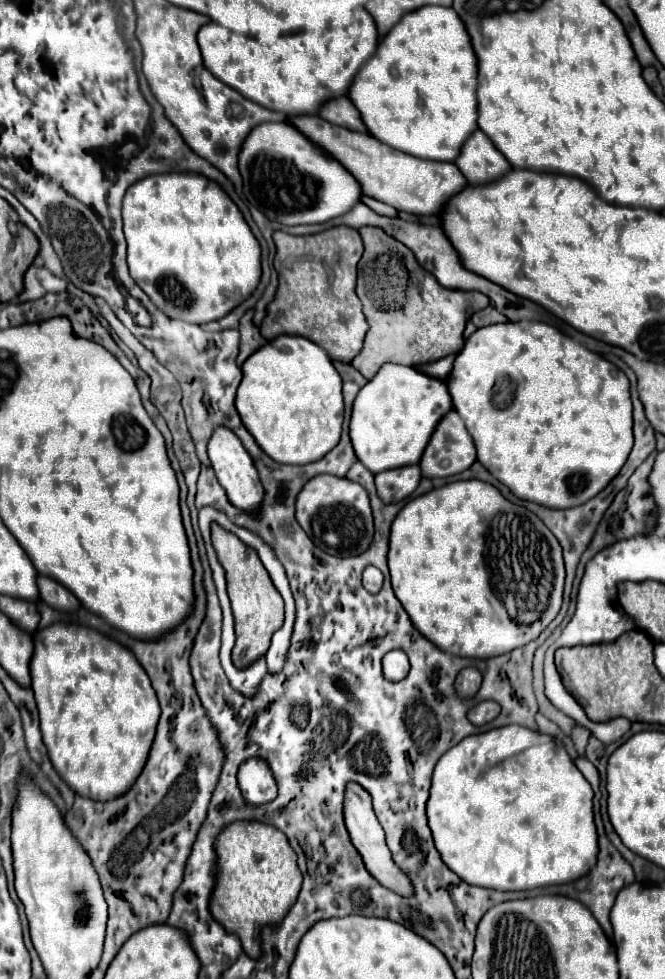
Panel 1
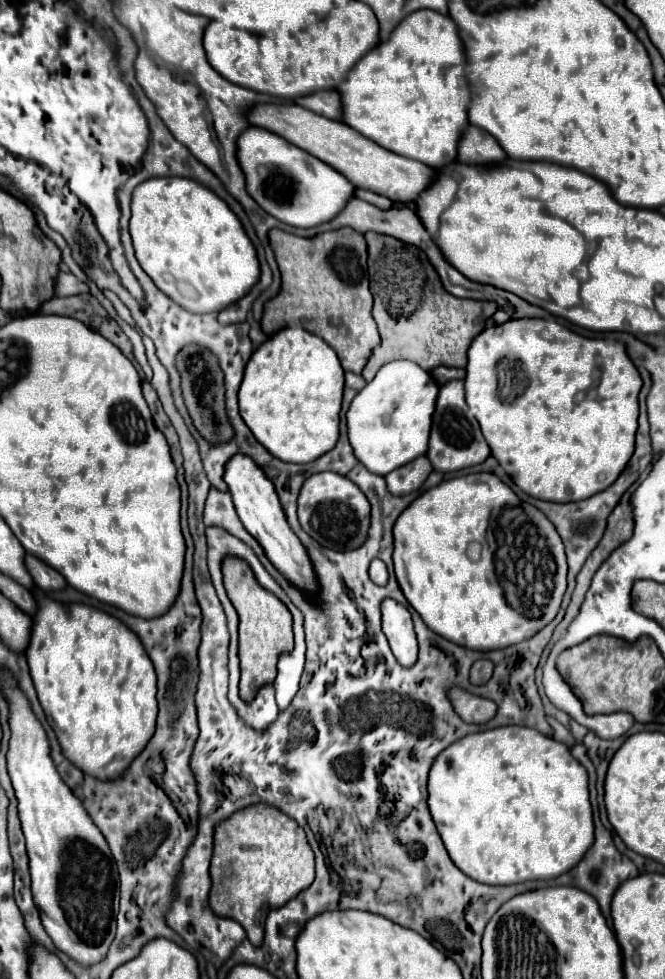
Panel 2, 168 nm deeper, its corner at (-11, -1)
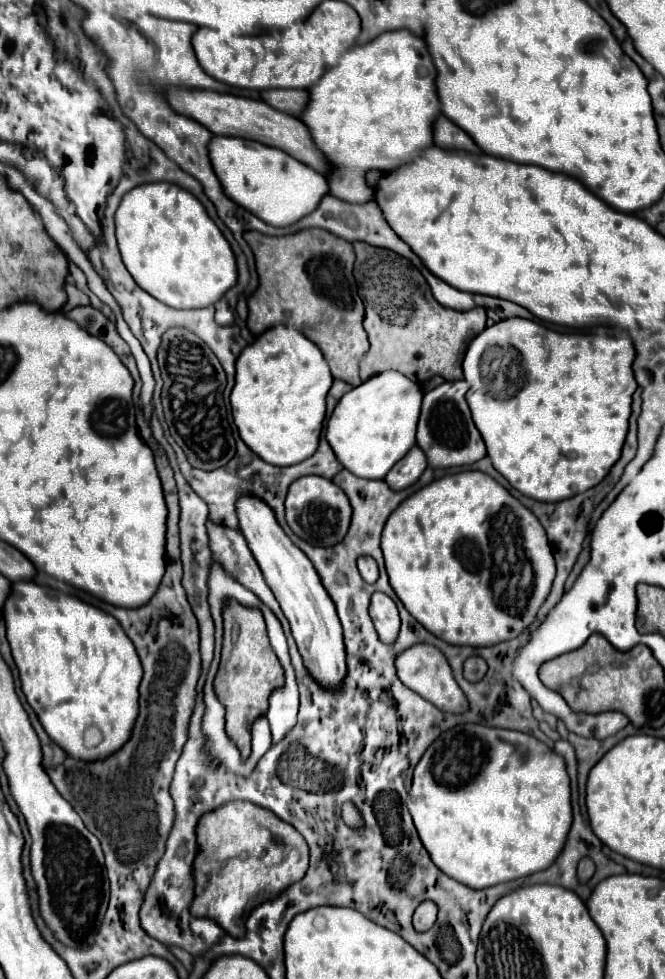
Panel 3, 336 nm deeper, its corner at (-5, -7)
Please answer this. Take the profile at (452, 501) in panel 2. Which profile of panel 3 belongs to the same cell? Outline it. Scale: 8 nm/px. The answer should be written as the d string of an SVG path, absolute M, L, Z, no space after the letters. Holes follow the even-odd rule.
M462 471L456 475L446 475L422 487L404 503L400 503L400 507L388 517L386 527L382 531L382 551L390 585L408 609L408 613L438 639L460 647L492 647L496 643L518 637L526 627L536 621L536 613L550 595L552 581L556 577L556 561L546 531L536 519L536 515L532 515L532 511L528 511L490 475L480 471ZM496 569L514 571L512 577L508 577L496 575Z

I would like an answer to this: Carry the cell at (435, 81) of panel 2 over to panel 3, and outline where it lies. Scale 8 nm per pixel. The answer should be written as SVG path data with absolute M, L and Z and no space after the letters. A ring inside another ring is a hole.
M402 29L402 31L388 31L384 35L378 35L372 43L358 45L352 51L348 51L340 59L340 63L336 63L336 67L332 67L332 71L326 71L324 79L320 79L320 83L316 83L316 87L312 87L312 107L308 107L308 115L302 115L300 119L304 119L304 123L308 123L308 127L312 127L312 135L316 135L316 143L320 143L320 147L324 147L324 151L328 151L328 155L332 155L332 159L336 159L336 167L340 167L340 171L336 171L336 175L332 175L332 179L328 179L330 195L334 193L338 199L344 199L348 203L368 203L374 201L375 198L374 190L366 184L366 171L372 167L380 167L380 169L402 167L402 165L410 163L416 155L420 155L428 147L432 147L434 145L434 123L438 117L440 117L440 99L438 99L438 91L436 91L436 65L432 61L428 45L426 45L424 37L418 37L412 31Z

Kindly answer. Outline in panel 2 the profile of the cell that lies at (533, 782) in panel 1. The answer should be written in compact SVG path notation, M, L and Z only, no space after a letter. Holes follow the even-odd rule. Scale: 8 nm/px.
M496 727L488 731L478 731L472 735L466 735L454 745L448 745L432 763L430 775L428 775L428 809L432 813L432 821L436 825L436 831L440 833L444 847L454 861L454 865L466 873L470 879L486 885L512 885L512 883L522 883L522 881L534 881L534 879L552 879L558 877L566 871L570 871L590 849L594 843L594 823L592 823L592 805L590 805L590 795L588 795L588 773L586 769L572 757L570 749L542 733L530 727Z

